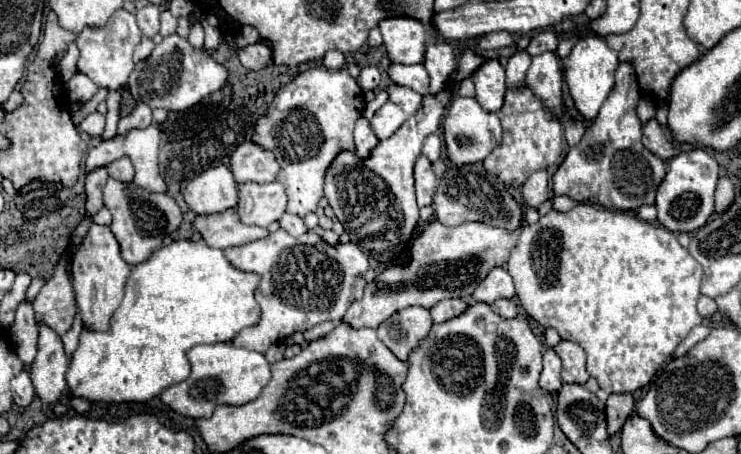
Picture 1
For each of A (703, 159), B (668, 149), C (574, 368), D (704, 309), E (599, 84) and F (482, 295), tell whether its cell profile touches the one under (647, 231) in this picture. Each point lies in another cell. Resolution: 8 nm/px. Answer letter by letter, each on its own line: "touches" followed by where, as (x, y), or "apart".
A: touches (667, 228)
B: apart
C: touches (583, 350)
D: touches (697, 309)
E: apart
F: touches (513, 280)

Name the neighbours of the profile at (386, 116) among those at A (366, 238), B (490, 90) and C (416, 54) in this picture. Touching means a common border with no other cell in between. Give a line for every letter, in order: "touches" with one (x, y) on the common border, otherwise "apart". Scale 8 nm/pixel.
A: touches (395, 131)
B: apart
C: apart

